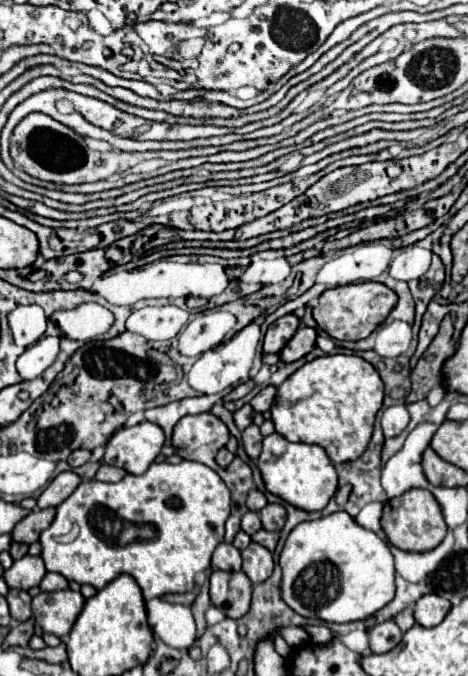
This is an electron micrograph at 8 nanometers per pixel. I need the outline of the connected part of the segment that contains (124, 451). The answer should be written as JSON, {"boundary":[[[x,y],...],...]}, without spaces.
{"boundary":[[[150,421],[122,427],[108,439],[104,463],[126,469],[132,475],[142,475],[158,457],[164,439],[162,427]]]}

